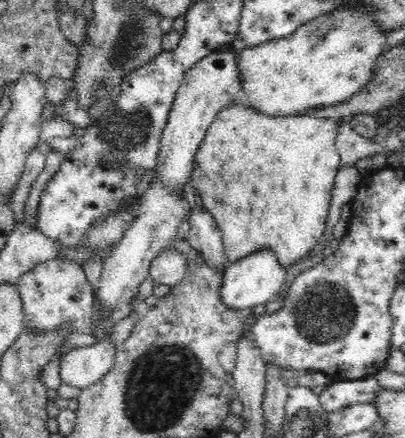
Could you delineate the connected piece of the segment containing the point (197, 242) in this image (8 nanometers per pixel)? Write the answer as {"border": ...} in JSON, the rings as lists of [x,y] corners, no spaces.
{"border":[[[197,204],[189,215],[189,243],[198,250],[204,261],[212,268],[224,268],[228,265],[223,252],[223,239],[216,220]]]}

